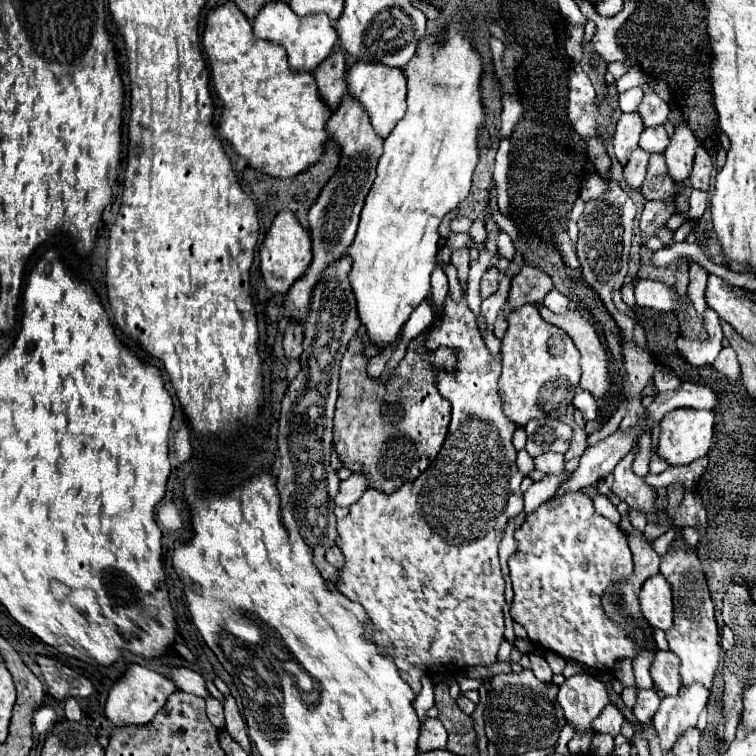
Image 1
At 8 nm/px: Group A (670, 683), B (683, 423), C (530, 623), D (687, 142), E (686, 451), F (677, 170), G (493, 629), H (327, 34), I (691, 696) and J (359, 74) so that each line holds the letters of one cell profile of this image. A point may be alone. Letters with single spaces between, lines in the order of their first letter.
A
B E
C
D F
G
H
I
J

